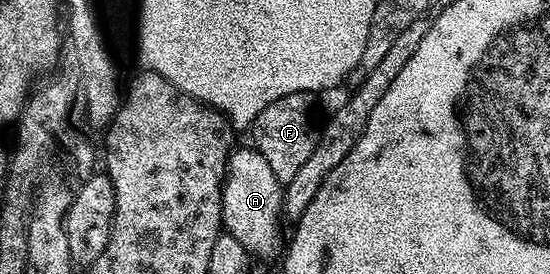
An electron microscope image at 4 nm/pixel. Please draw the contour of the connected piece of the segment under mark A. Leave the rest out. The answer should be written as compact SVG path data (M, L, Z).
M254 147L236 148L227 161L227 176L223 178L223 229L237 239L252 258L280 256L285 241L285 237L279 234L279 221L283 217L283 186L284 182L273 175L265 155L261 155Z

